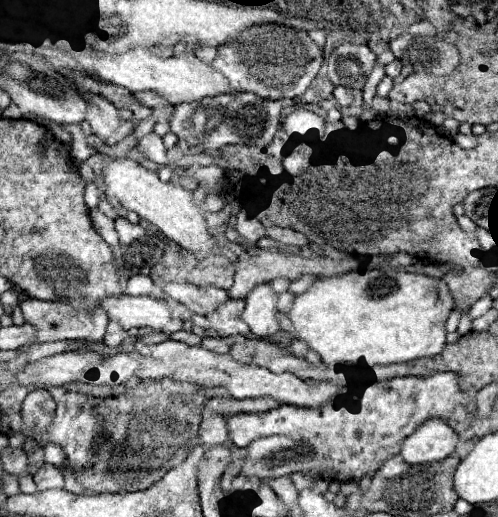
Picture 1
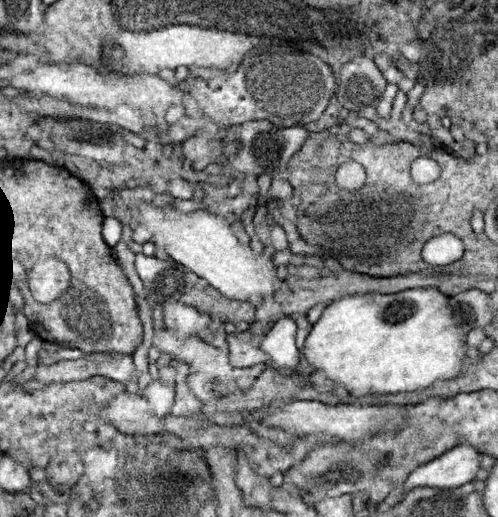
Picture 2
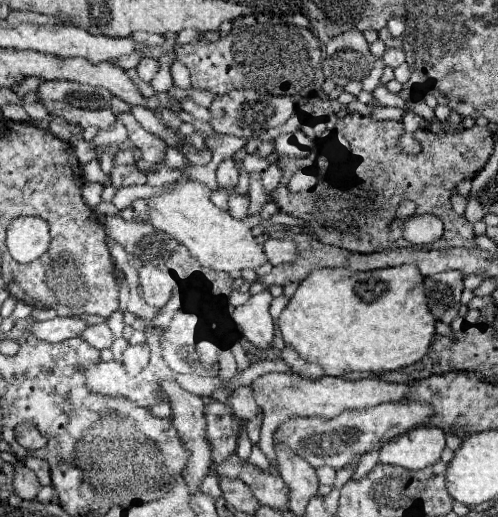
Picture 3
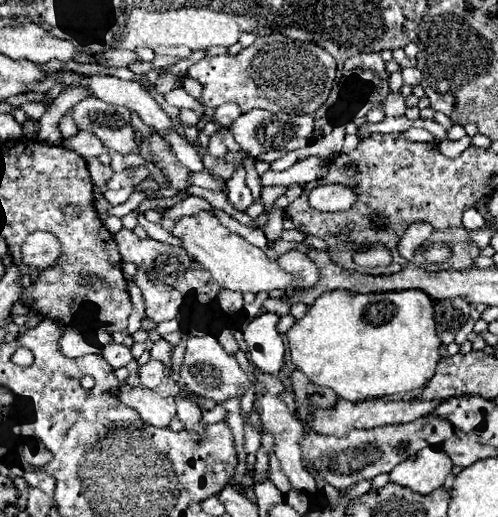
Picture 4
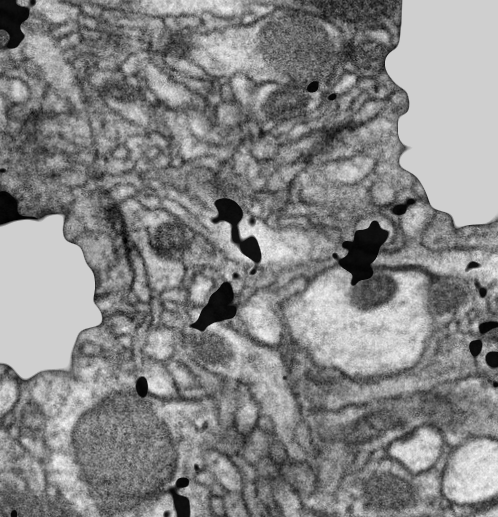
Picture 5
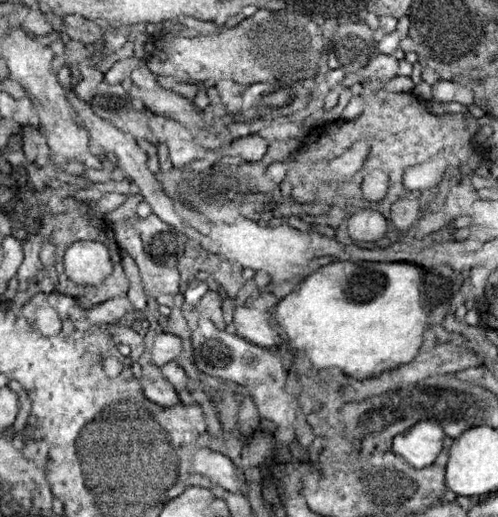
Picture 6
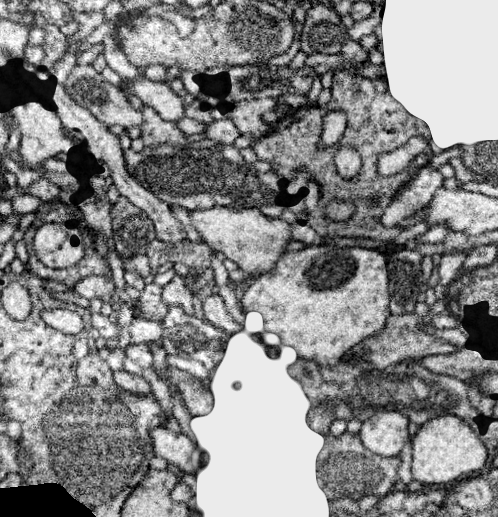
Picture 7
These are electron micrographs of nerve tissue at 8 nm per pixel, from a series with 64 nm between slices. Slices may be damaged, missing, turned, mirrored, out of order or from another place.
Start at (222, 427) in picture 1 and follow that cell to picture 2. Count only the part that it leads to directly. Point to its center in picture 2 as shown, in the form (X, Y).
(263, 494)

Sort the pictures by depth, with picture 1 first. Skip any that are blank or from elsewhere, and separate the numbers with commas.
1, 2, 3, 4, 5, 6, 7

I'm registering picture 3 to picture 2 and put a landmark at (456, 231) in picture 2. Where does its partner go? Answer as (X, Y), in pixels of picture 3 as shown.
(437, 211)

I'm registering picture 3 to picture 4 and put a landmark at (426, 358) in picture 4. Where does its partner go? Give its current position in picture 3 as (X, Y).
(415, 335)

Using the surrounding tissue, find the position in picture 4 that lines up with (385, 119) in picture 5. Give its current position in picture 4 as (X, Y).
(378, 142)

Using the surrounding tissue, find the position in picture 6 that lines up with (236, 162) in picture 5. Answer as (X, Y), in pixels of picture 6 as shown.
(225, 165)

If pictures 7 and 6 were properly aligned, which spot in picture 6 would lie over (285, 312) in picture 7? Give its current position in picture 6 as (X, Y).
(315, 326)

